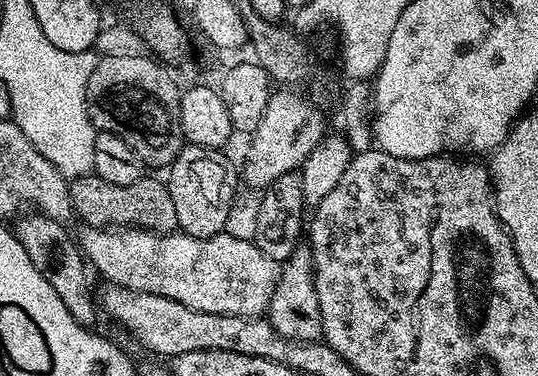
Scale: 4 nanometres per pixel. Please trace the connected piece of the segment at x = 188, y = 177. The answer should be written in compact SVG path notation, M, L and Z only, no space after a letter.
M183 146L168 168L164 182L172 193L172 205L176 209L178 231L183 235L207 239L227 230L230 210L234 207L234 194L240 188L240 171L230 164L227 152L212 147Z

